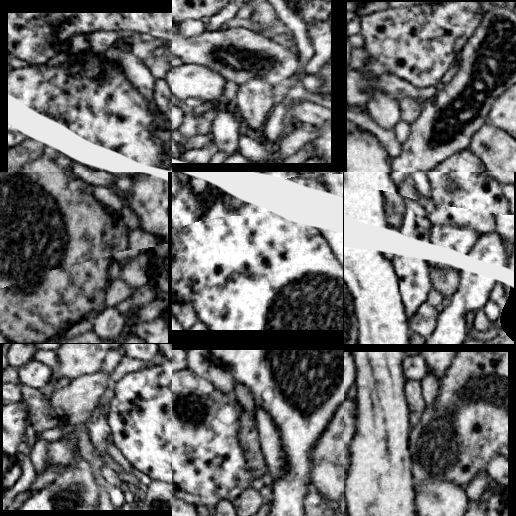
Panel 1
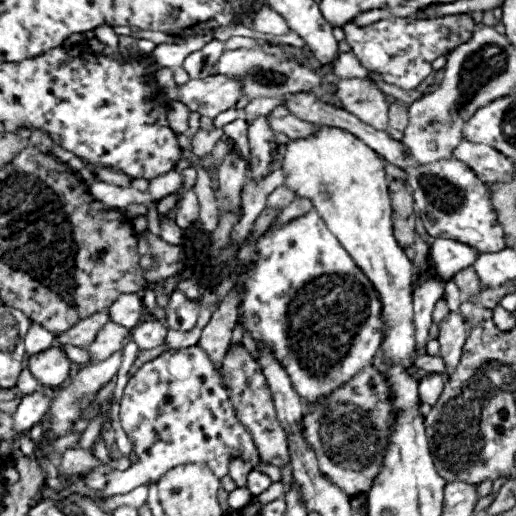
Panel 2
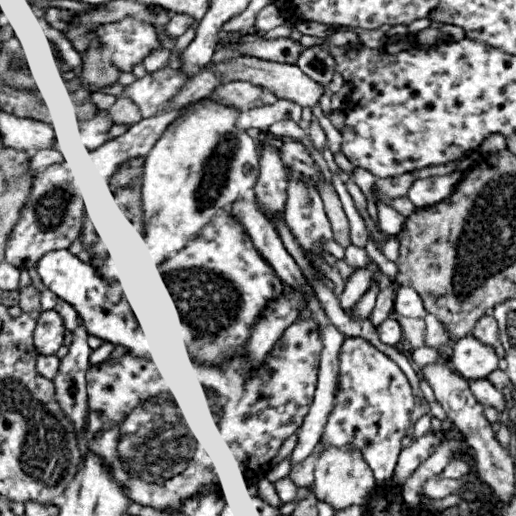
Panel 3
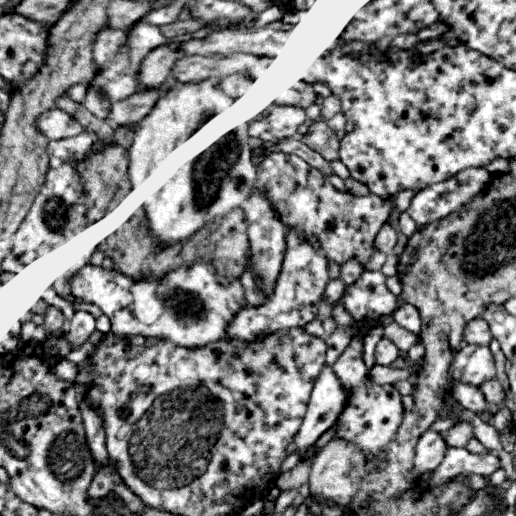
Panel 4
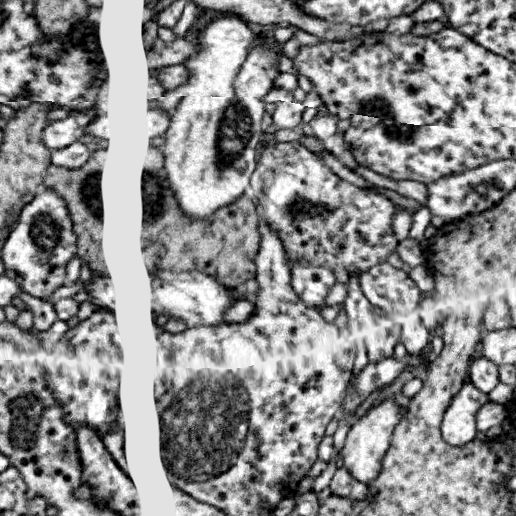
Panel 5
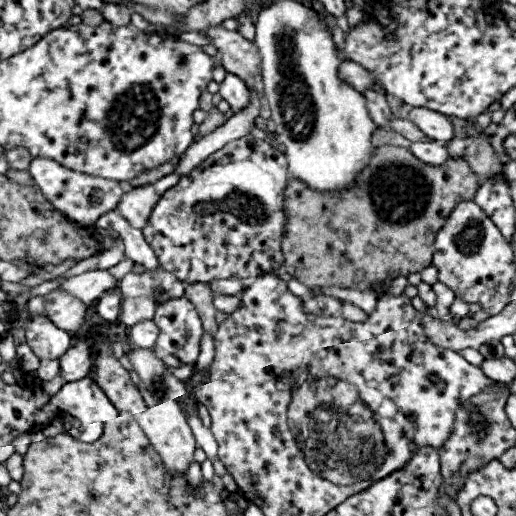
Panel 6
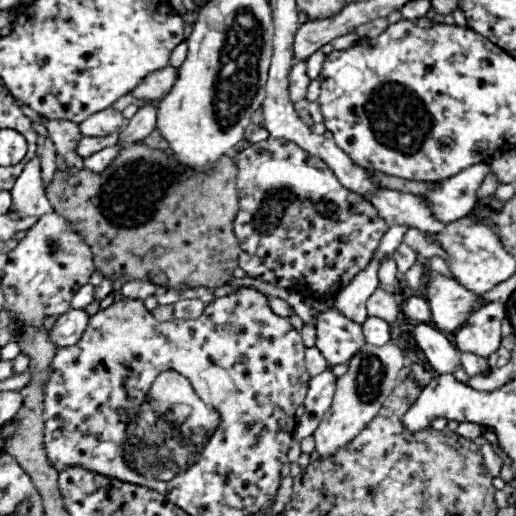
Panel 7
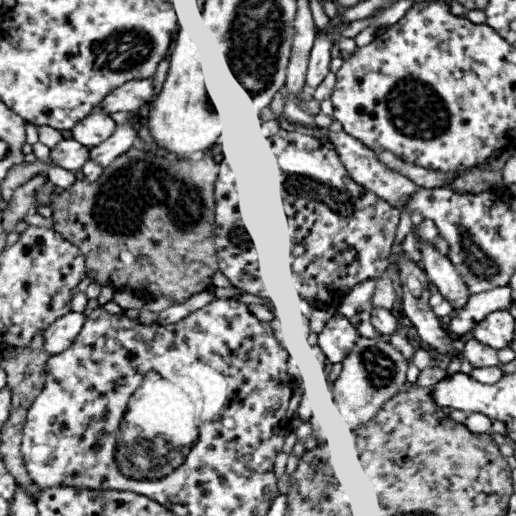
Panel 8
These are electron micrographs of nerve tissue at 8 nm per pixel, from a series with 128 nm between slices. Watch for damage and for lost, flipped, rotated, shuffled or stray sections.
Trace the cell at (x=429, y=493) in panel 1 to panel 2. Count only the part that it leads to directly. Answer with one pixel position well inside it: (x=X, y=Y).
(x=460, y=500)

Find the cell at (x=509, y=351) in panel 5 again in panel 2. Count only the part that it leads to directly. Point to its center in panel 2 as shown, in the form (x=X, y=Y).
(x=52, y=369)

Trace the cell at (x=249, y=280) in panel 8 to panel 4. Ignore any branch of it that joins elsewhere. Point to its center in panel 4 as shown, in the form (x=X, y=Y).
(x=342, y=227)

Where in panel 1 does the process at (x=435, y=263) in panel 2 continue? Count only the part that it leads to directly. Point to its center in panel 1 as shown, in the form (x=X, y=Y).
(x=457, y=243)

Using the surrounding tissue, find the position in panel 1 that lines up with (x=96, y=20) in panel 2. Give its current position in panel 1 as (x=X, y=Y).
(x=114, y=23)

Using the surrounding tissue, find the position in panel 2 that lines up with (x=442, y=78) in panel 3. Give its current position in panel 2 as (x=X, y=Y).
(x=85, y=83)

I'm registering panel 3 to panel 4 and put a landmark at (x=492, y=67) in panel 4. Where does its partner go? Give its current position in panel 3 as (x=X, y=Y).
(x=495, y=52)

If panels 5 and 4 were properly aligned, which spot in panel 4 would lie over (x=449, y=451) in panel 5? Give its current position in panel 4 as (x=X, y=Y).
(x=427, y=465)

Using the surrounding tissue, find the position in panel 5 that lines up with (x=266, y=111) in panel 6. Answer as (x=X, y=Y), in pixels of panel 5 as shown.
(x=270, y=114)

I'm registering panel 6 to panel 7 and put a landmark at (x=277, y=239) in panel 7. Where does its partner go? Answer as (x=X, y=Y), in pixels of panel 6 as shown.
(x=246, y=237)

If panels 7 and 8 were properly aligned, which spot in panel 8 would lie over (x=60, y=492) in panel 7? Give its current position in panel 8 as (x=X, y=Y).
(x=45, y=498)

